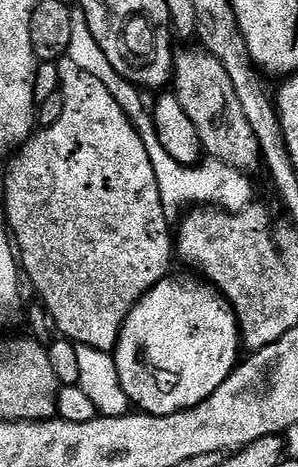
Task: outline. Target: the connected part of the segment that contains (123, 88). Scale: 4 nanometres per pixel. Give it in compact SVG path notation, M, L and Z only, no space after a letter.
M76 16L72 19L67 59L81 67L86 73L93 75L94 78L98 79L98 82L102 82L106 86L106 90L110 90L110 94L114 94L118 106L122 106L122 110L136 127L136 133L142 138L142 146L146 146L146 154L150 154L150 166L154 166L154 178L158 178L158 190L162 194L165 216L169 218L179 217L181 213L193 206L222 208L225 212L241 212L251 206L254 202L252 184L248 181L251 179L245 173L239 172L234 166L211 158L201 159L195 164L183 164L170 158L170 154L166 154L166 150L162 150L162 142L158 142L158 134L154 130L149 105L147 103L144 105L144 100L140 97L143 96L141 89L129 80L122 79L114 70L114 66L111 66L110 62L106 60L101 47L90 34L89 24L85 22L82 16Z

